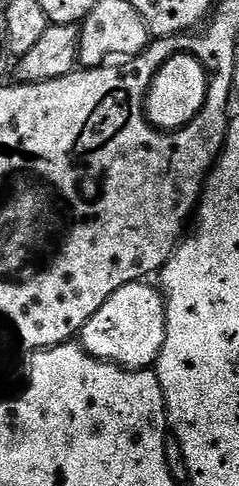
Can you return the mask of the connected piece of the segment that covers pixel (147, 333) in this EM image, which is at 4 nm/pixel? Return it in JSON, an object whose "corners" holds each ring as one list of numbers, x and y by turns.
{"corners":[[150,281,129,283,82,326,80,342,82,348,92,357,102,359,106,363,114,363,118,367,127,367,129,371,145,371,153,368,160,357,160,349,166,340,166,301,161,290]]}

